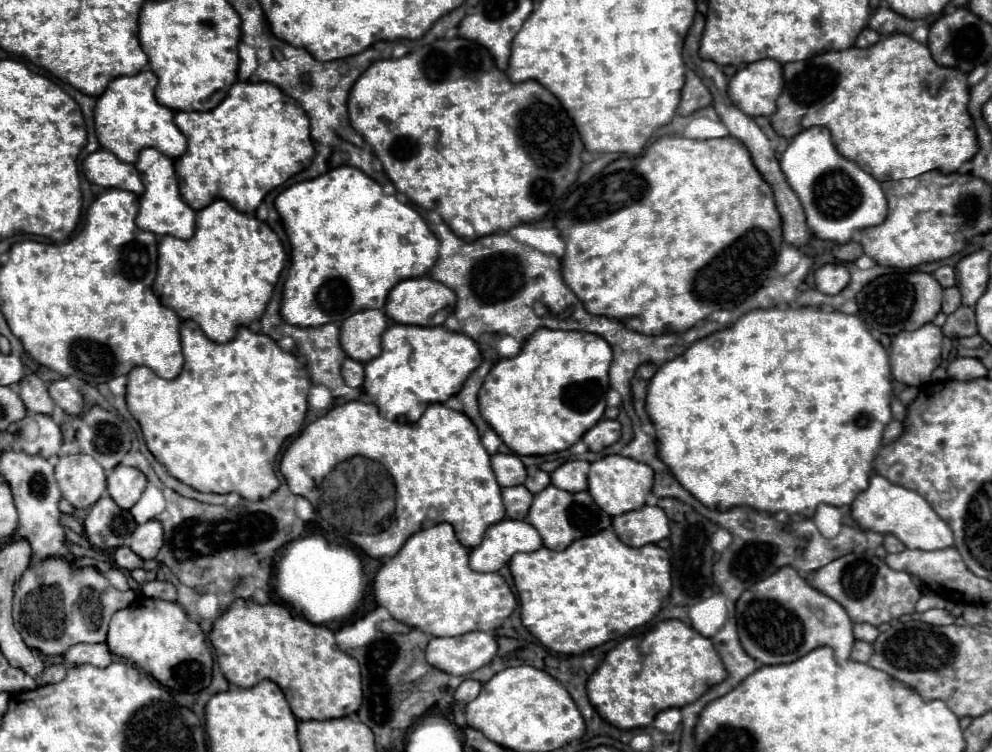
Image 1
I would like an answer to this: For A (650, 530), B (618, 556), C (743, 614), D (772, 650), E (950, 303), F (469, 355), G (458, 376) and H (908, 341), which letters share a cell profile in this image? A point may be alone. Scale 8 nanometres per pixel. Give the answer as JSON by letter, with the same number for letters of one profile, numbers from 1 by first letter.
{"A":1,"B":2,"C":3,"D":3,"E":4,"F":5,"G":5,"H":6}

